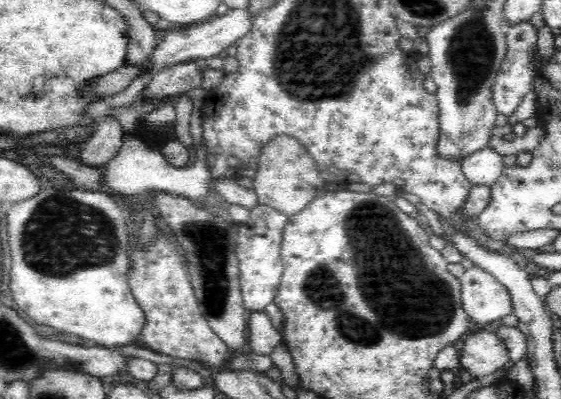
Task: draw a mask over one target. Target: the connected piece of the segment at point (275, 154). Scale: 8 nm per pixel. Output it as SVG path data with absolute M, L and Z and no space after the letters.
M275 136L266 143L258 157L258 168L249 185L259 198L259 203L267 205L289 217L300 213L309 202L326 190L327 182L316 168L315 160L308 151L291 136Z

